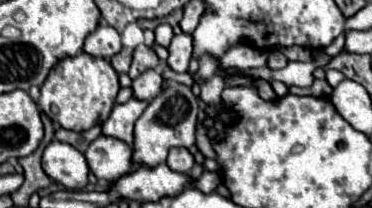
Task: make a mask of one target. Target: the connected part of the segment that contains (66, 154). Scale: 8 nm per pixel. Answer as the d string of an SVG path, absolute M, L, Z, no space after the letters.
M52 140L46 146L42 154L42 168L52 180L60 182L68 190L82 190L88 184L90 168L84 154L66 142Z

